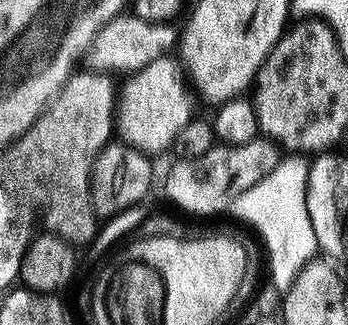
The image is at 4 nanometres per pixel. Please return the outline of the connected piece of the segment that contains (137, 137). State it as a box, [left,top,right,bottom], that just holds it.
[115,55,191,154]

